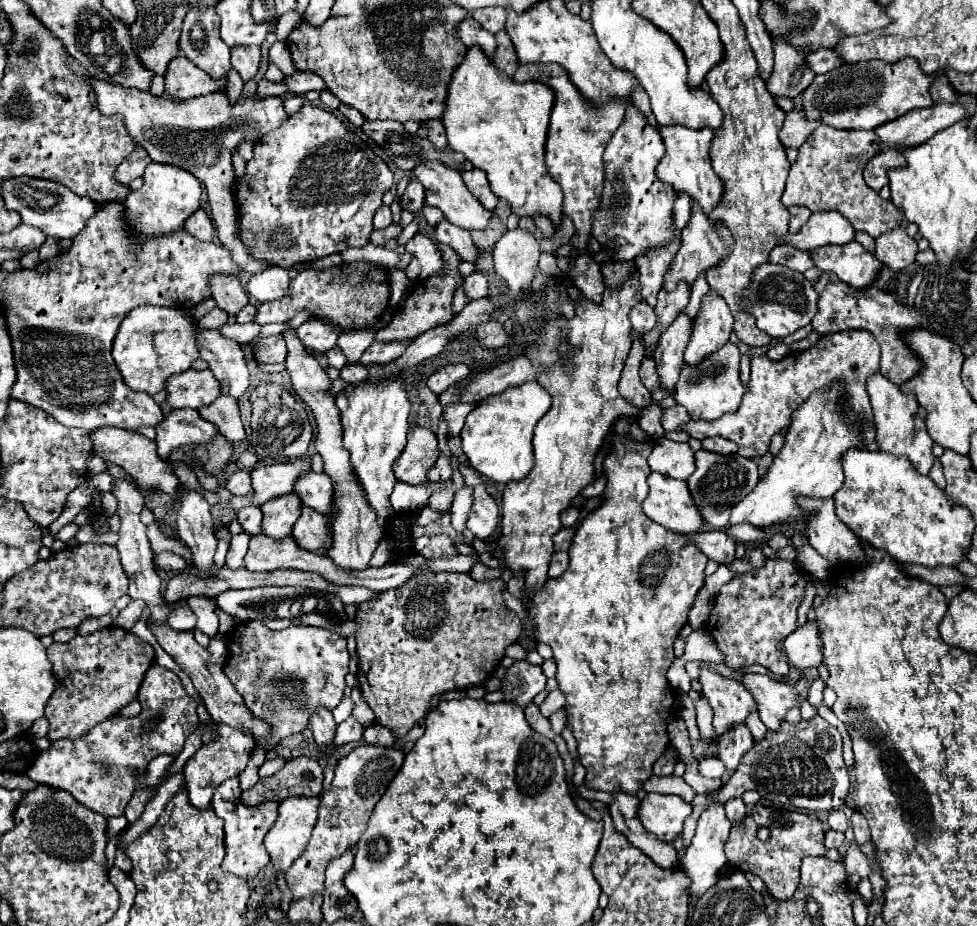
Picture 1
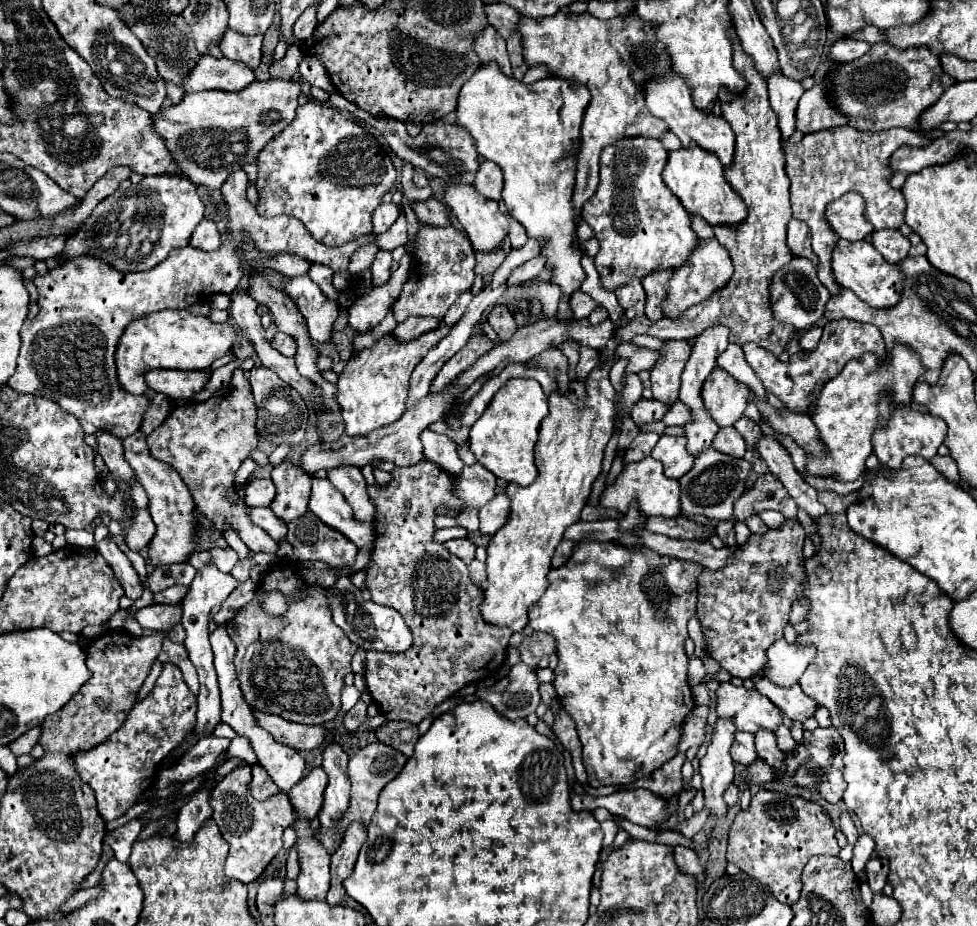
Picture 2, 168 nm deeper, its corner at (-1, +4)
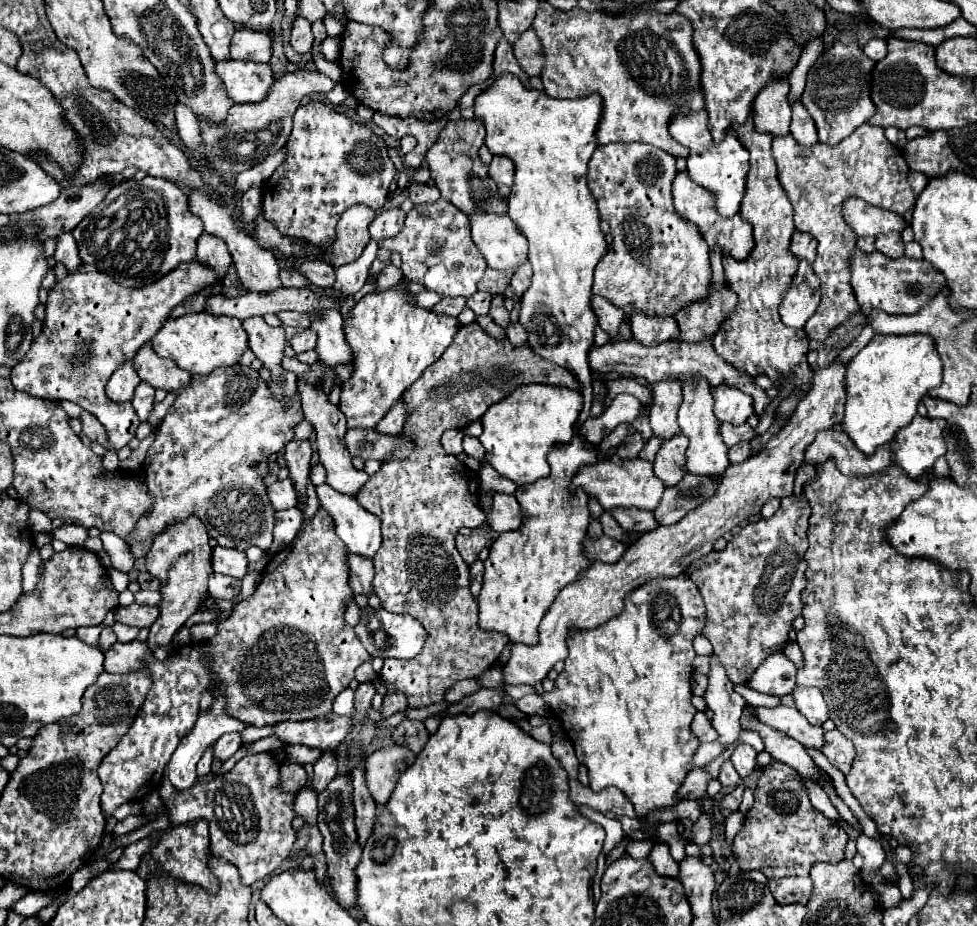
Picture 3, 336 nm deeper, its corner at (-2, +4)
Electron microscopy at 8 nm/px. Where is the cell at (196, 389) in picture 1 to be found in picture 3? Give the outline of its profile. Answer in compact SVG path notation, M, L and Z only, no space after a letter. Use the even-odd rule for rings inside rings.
M146 342L138 350L132 360L132 366L144 382L150 382L154 388L162 388L166 392L188 386L192 378L186 370L178 368L176 362L170 362L168 358L158 358L158 354L150 350L150 342Z

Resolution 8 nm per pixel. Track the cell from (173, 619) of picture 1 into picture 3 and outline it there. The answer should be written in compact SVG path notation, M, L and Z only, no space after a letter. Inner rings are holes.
M130 604L130 606L118 606L116 608L116 622L136 628L150 627L154 618L158 616L158 608L150 608L147 605Z

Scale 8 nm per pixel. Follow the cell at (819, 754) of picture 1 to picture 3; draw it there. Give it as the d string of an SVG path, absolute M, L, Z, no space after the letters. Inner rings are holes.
M832 730L832 732L826 732L826 746L822 748L822 754L842 774L848 774L850 766L852 766L852 760L856 756L856 750L852 748L852 742L844 734L840 734L838 730Z

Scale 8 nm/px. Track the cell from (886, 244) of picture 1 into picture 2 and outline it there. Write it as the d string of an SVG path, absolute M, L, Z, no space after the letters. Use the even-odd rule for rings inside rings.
M877 230L873 232L871 244L891 264L901 262L911 248L911 242L899 230Z

